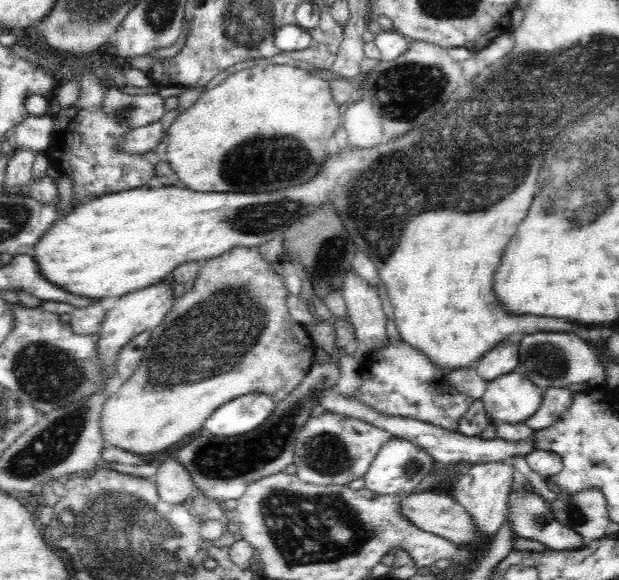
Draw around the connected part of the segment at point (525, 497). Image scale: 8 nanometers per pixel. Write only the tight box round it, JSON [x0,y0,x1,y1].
[505,481,584,551]

